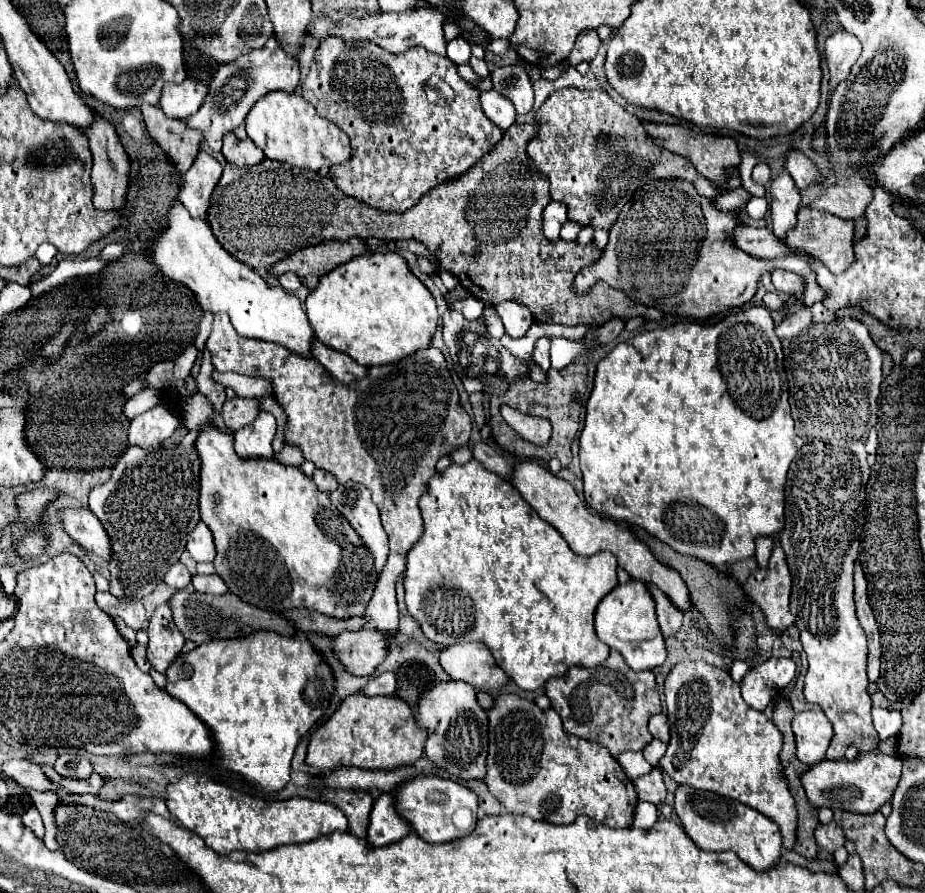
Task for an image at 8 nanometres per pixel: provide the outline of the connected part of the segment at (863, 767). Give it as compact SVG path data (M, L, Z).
M872 749L866 753L858 753L856 759L840 759L828 761L810 767L802 777L802 785L806 795L812 799L816 807L830 807L830 809L844 809L852 813L876 813L886 801L892 799L894 789L898 787L902 771L902 761L898 757L886 755L880 749Z

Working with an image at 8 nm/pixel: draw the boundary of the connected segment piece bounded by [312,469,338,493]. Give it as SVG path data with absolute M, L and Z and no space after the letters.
M318 469L314 471L312 481L316 483L316 487L318 487L320 491L326 491L326 493L332 493L334 487L338 487L338 485L334 483L334 479L330 479L330 475L326 475L324 471L318 471Z

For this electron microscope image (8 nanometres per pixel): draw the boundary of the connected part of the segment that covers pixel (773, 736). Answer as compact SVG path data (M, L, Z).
M704 661L676 663L664 681L664 697L672 735L666 755L660 759L664 773L668 773L676 783L684 783L700 791L718 793L760 811L780 827L782 845L786 849L792 849L796 843L798 815L794 799L786 787L782 763L778 759L778 753L782 749L782 735L774 727L774 723L762 711L756 711L744 703L740 695L740 685L732 681L728 671L708 665Z

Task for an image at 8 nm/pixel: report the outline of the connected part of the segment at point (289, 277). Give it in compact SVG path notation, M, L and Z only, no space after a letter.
M286 273L286 275L280 275L278 277L278 281L280 281L280 285L282 285L282 289L284 291L288 291L288 293L294 293L302 283L300 283L300 279L294 275L294 273Z

